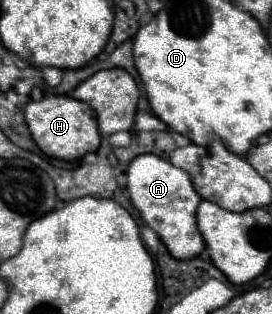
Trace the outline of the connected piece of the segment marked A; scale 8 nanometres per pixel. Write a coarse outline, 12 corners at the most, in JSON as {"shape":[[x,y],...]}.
{"shape":[[155,154],[127,168],[141,218],[177,260],[205,250],[191,176]]}

